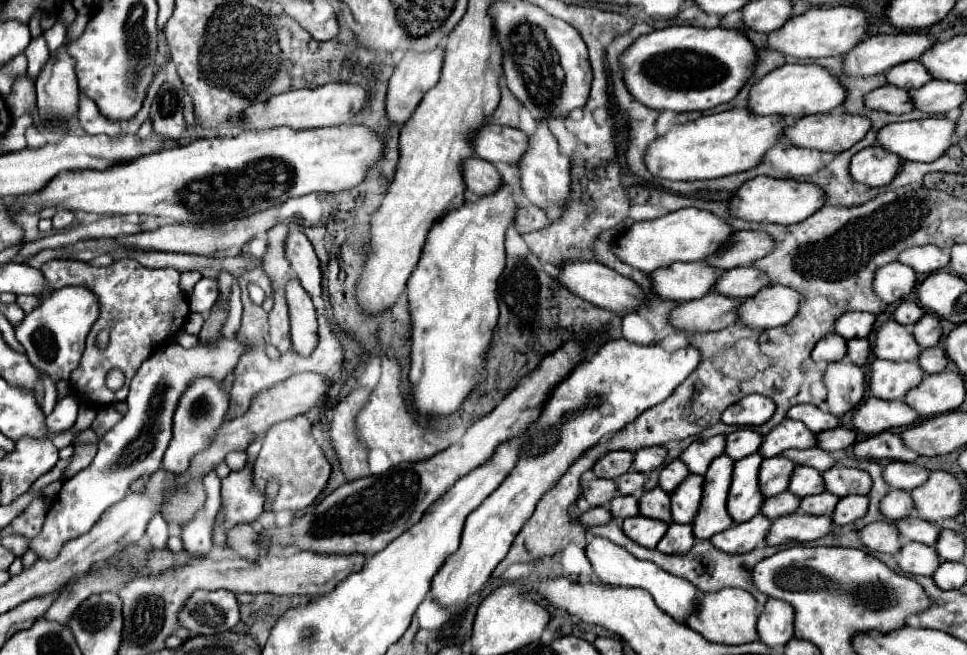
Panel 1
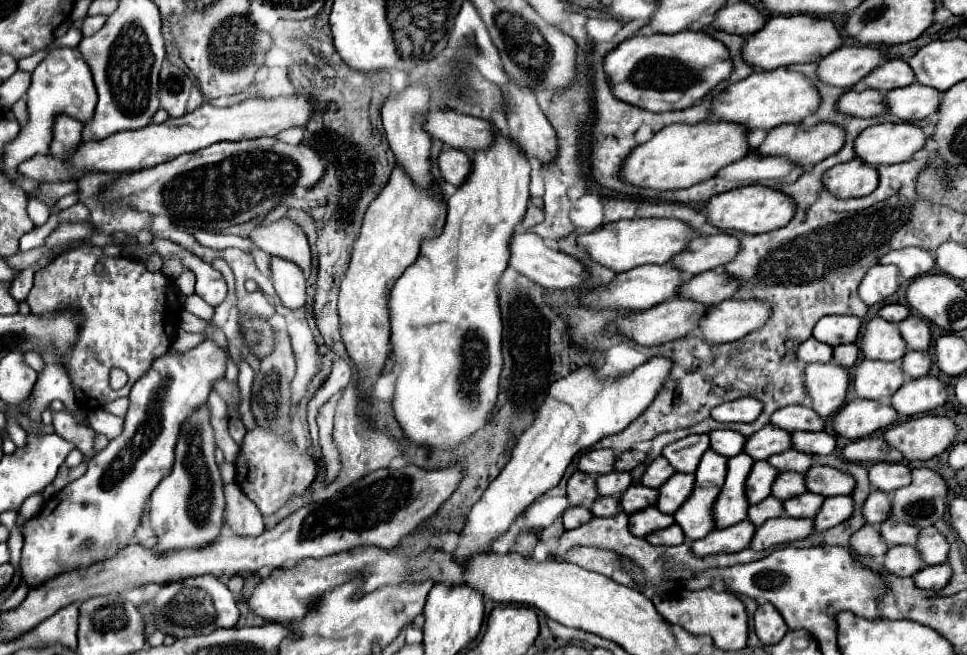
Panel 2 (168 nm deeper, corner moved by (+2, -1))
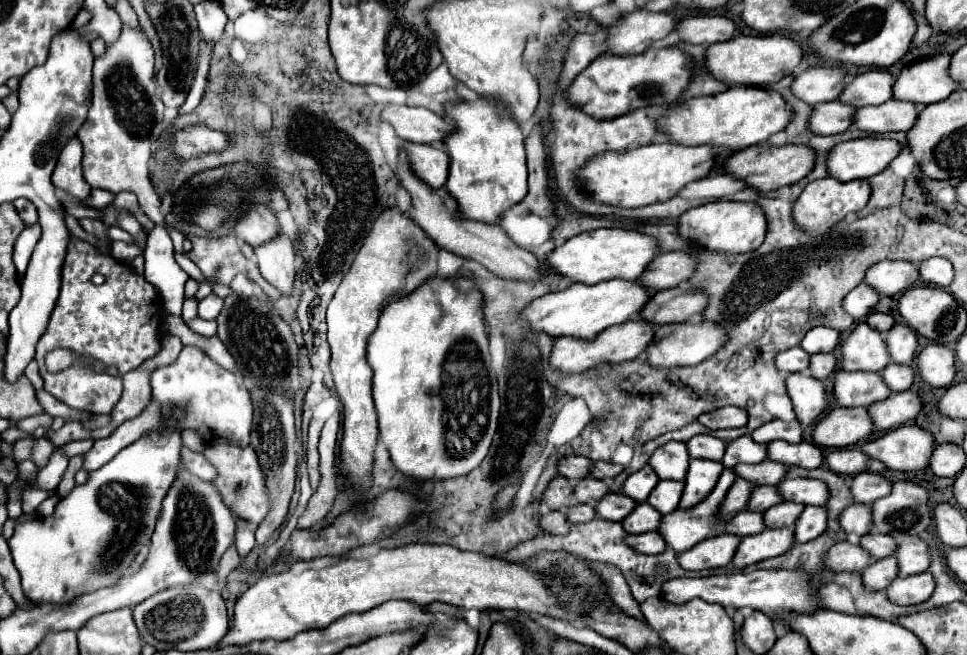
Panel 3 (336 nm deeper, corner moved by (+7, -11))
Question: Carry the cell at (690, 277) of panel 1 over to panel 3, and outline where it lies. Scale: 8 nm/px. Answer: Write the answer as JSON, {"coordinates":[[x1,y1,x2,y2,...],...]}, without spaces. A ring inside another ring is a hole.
{"coordinates":[[607,280,599,284,571,284,563,292,545,294,533,300,521,316,527,320,529,328,547,332,551,336,577,336,577,338,595,338,595,334,603,332,609,326,623,324,631,318,639,316,639,310,647,304,653,290,647,290,639,280]]}

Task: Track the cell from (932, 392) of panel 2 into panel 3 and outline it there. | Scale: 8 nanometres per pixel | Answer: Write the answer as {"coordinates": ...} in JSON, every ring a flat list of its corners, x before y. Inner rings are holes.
{"coordinates":[[907,390,891,394,883,402,875,402,873,406,869,406,869,414,879,430,891,430,913,420,921,412,921,408,923,404,917,392]]}

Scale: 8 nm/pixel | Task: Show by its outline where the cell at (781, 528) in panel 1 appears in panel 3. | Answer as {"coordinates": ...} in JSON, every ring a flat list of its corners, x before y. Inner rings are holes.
{"coordinates":[[765,528,761,534,745,536,737,548,737,554,733,558,735,568,745,568,749,564,781,556,795,544,795,534,791,528,779,528,771,530]]}

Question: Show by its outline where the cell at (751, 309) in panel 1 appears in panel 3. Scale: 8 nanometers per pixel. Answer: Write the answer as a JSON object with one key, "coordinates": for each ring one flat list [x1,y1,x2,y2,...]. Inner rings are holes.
{"coordinates":[[683,322,683,324,671,324,671,326,657,326,655,338,647,348,647,362,655,368,669,368,669,366,695,366,711,354,719,352,719,346,727,342,727,334,723,334,721,326,715,326,715,322]]}

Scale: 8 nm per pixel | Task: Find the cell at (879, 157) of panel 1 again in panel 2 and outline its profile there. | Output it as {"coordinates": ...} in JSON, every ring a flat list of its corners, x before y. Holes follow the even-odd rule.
{"coordinates":[[854,158,846,164,830,168,822,176,822,184,836,198,860,198,876,190,878,176,874,166,862,162,860,158]]}

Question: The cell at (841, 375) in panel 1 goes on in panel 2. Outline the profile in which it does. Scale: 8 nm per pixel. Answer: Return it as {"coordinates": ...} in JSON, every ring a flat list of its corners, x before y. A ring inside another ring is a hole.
{"coordinates":[[806,364,804,388,818,416,832,416,846,400,848,372,836,364]]}

